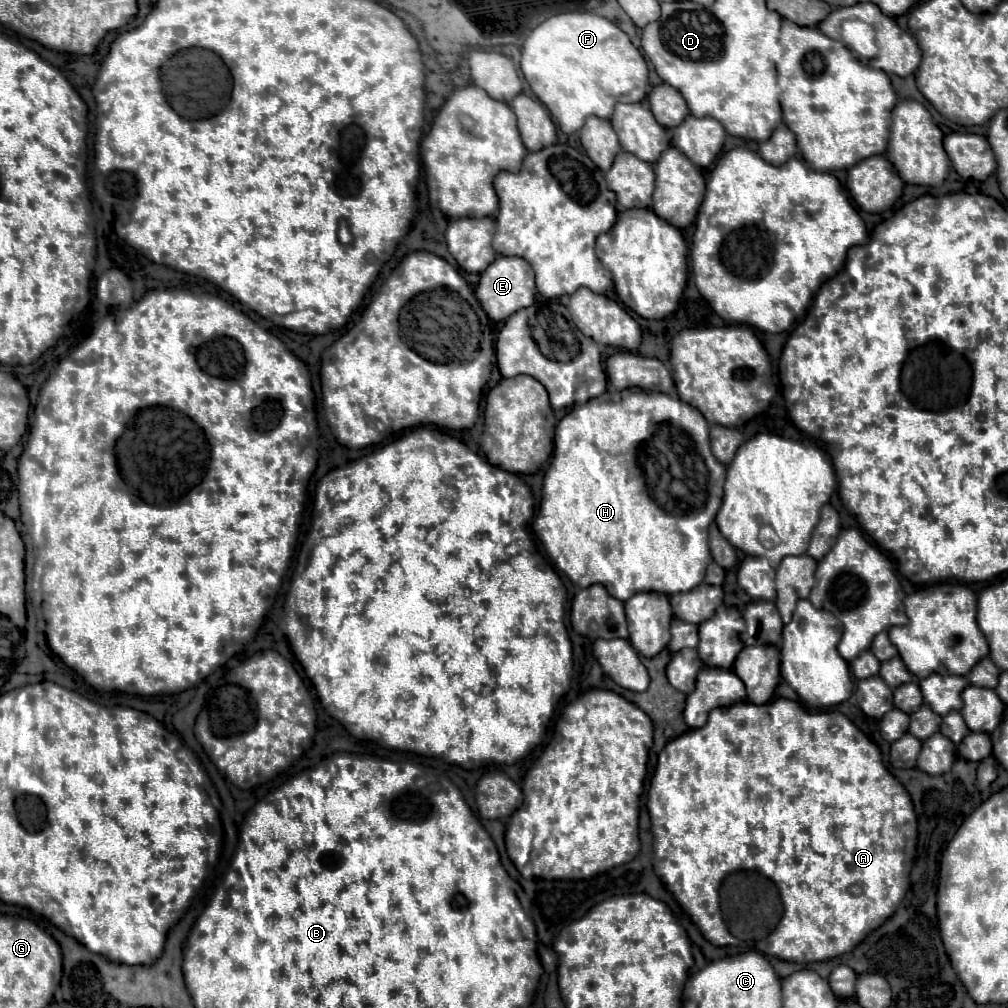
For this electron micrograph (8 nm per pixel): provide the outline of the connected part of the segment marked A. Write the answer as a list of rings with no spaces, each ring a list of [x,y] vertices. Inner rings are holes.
[[[785,698],[761,706],[737,702],[711,710],[703,728],[687,730],[667,742],[661,750],[647,794],[647,810],[655,838],[655,874],[687,910],[703,936],[715,946],[743,946],[757,952],[765,950],[765,954],[787,962],[827,962],[853,950],[869,932],[879,928],[897,910],[907,890],[905,868],[909,868],[907,856],[911,854],[907,838],[917,838],[913,802],[901,782],[883,766],[881,752],[873,740],[861,730],[857,732],[857,726],[841,712],[807,712],[799,702]]]

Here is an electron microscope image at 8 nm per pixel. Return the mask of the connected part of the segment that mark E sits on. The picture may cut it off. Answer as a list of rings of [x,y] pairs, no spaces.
[[[497,256],[485,272],[481,272],[479,284],[475,288],[475,296],[479,298],[483,310],[489,314],[493,322],[507,320],[513,312],[527,308],[535,302],[535,276],[529,262],[517,256]]]

